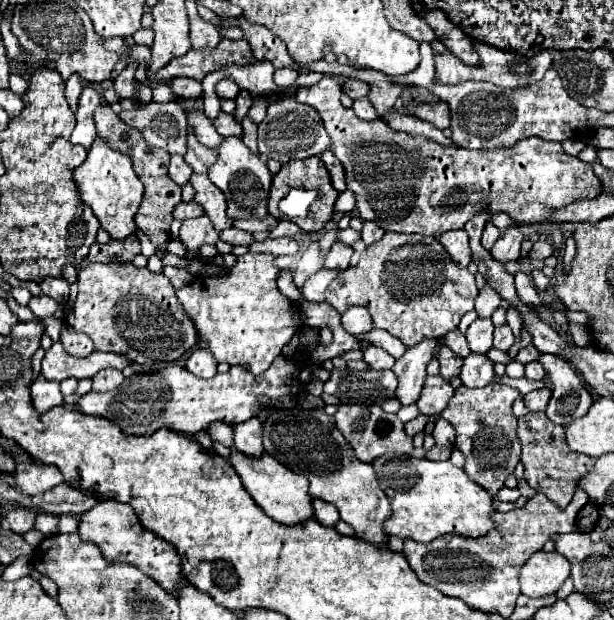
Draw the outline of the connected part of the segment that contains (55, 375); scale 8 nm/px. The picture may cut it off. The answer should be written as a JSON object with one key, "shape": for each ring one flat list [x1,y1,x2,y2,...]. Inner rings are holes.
{"shape":[[56,341,42,359,42,375,54,381,62,381,68,377,84,379,84,377,94,377,100,369,122,371,126,365,132,365,128,357,120,357,118,353,102,353,102,351,92,351,84,359,74,359,62,349,62,343]]}

